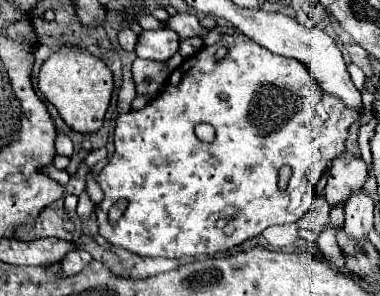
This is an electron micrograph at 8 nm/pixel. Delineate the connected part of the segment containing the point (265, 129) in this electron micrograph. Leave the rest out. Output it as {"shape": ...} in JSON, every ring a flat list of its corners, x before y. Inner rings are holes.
{"shape":[[238,33,238,37,222,37,218,43,210,45,210,47,202,47,196,55,188,57,182,61,180,67,176,67,172,71,172,75,168,77,166,87,142,109,138,111,128,111,118,115,116,119,116,131,114,131,114,155,108,161,108,165,98,173,96,181,104,191,104,199,96,205,96,215,98,215,98,225,100,225,100,235,128,251,140,257,172,257,178,259,182,255,200,255,200,253,220,253,220,251,228,251,252,237,256,237,260,231,264,231,268,225,278,225,278,223,290,223,290,221,298,221,312,205,314,199,314,187,320,181,320,177,324,175,324,171,328,169,330,161,340,157,346,151,346,137,348,137,348,129,350,125,358,119,356,113,350,113,350,109,342,109,342,103,336,97,330,97,328,93,322,93,322,89,318,89,318,83,314,81,314,77,310,77,310,73,306,73,306,67,300,61,292,61,286,57,278,57,266,49,262,49,260,45,254,45,254,41,246,39,242,33],[218,47,226,47,228,53,224,57,222,63,216,63,214,53,218,51],[196,123,210,123,216,129,216,139,214,143,202,143,196,135,194,135,194,125],[282,165,290,165,292,167,292,177,286,189,278,187,278,169],[126,199,128,207,124,211,124,215,120,217,118,225,110,227,108,223,108,209,120,201]]}

